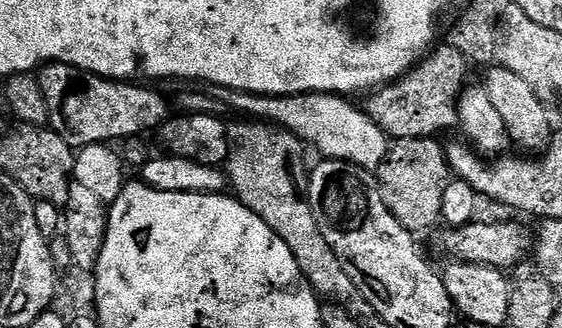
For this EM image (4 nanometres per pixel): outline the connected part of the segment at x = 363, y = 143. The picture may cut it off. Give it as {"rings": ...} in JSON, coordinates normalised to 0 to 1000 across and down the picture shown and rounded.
{"rings":[[[395,274],[393,308],[402,311],[418,335],[445,366],[464,366],[489,384],[500,384],[504,396],[514,396],[528,421],[536,421],[546,448],[560,445],[573,466],[571,479],[598,494],[625,494],[644,506],[649,518],[665,524],[681,488],[687,485],[690,454],[690,415],[673,387],[667,372],[651,351],[649,332],[628,323],[628,308],[598,287],[443,287],[425,274]]]}

